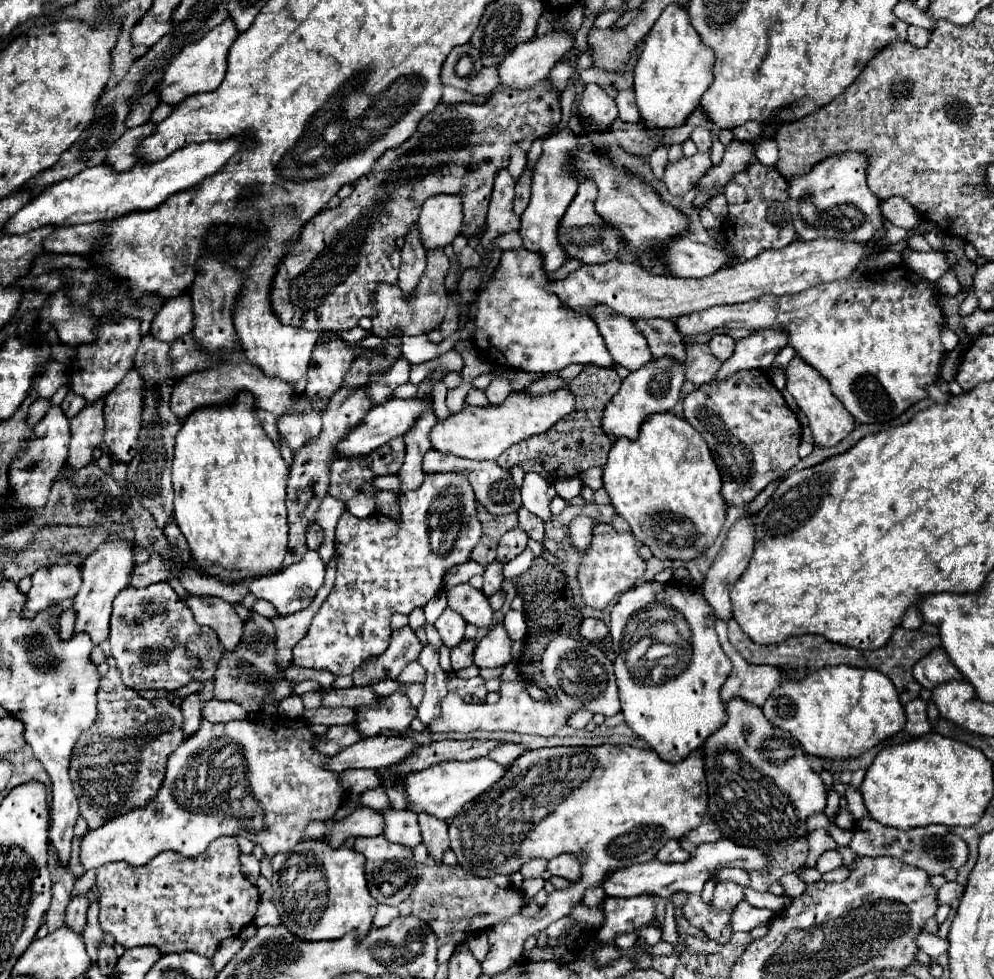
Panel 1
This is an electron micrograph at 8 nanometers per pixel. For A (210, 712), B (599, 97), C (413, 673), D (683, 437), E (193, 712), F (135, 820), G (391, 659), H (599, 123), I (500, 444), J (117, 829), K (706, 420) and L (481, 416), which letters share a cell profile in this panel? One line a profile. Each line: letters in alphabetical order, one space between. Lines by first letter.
A
B H
C
D
E
F J
G
I L
K

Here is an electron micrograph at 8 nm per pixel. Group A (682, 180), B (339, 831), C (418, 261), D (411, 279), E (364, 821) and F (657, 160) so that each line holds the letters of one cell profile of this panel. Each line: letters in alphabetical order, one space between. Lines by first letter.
A
B E
C D
F

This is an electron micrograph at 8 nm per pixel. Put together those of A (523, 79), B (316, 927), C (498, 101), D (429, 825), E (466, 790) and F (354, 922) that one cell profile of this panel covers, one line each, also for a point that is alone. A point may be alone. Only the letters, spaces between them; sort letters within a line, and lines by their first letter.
A
B F
C
D
E

